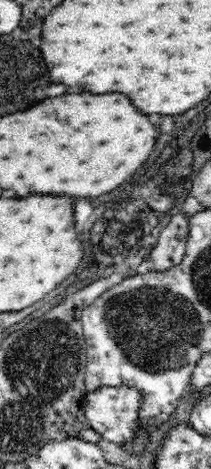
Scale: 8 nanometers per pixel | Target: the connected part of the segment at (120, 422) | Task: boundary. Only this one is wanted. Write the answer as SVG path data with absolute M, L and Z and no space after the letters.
M103 387L86 395L82 407L87 427L97 432L99 436L115 445L132 449L131 443L140 435L149 435L149 427L153 421L143 421L140 410L144 408L144 397L135 387Z

